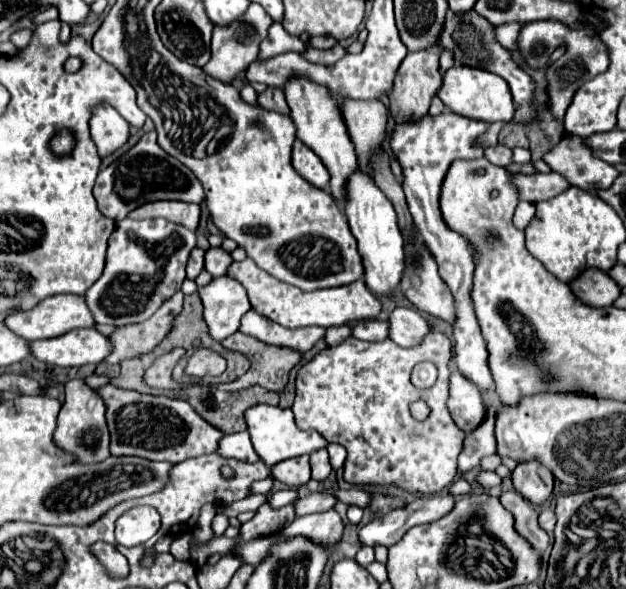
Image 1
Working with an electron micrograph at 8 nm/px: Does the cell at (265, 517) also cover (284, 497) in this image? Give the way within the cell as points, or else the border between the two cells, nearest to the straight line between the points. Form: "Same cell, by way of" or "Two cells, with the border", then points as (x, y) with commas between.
Two cells, with the border (267, 502), (273, 509), (276, 510), (281, 509), (281, 507), (285, 507), (285, 505), (292, 504)

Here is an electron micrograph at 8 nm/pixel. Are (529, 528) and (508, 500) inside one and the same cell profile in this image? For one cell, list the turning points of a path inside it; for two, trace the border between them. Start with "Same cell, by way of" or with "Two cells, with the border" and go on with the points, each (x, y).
Same cell, by way of (532, 523)

